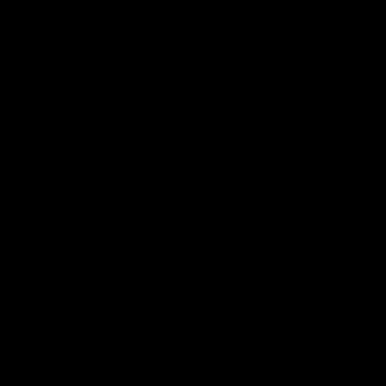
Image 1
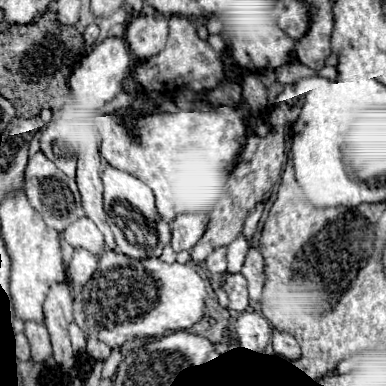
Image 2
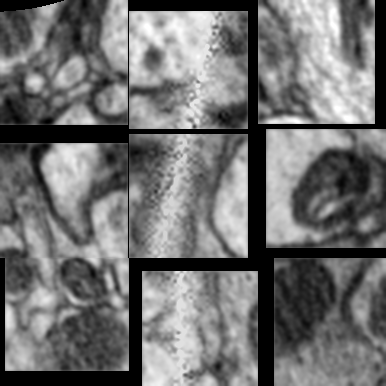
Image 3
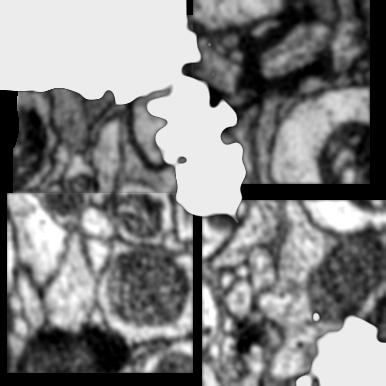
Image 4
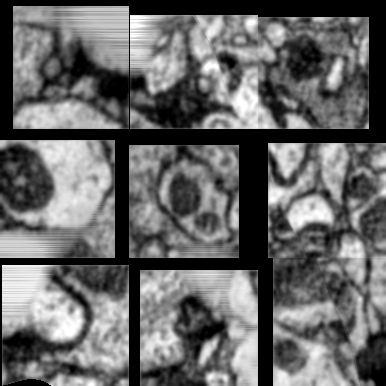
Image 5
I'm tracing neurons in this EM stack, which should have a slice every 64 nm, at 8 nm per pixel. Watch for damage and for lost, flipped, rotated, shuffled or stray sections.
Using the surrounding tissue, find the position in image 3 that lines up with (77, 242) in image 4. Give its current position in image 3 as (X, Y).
(25, 314)

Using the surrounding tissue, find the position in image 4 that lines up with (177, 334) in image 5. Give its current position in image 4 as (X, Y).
(273, 351)

